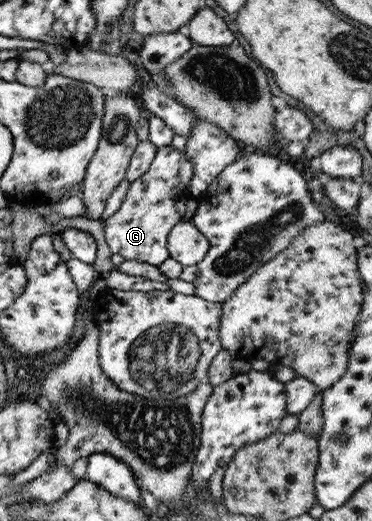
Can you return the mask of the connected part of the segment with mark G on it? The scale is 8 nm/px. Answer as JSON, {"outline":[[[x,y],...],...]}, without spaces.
{"outline":[[[170,146],[158,148],[147,172],[130,182],[118,211],[103,221],[103,237],[111,254],[156,267],[164,262],[170,256],[166,248],[167,234],[182,221],[186,210],[190,177],[192,164],[183,150]]]}

